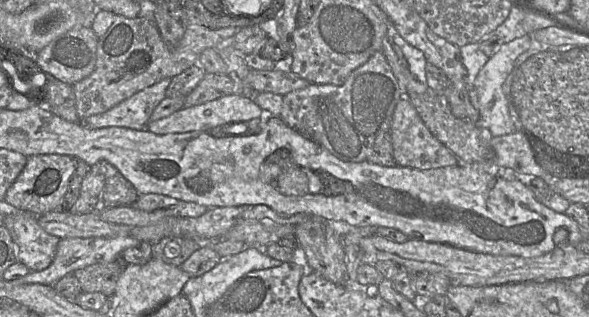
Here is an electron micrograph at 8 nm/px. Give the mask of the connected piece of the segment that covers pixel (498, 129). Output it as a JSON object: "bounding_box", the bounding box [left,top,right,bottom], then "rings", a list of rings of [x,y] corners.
{"bounding_box":[469,34,532,137],"rings":[[[527,34],[502,44],[500,49],[489,58],[480,70],[472,86],[469,86],[470,102],[479,112],[479,120],[476,125],[481,129],[489,129],[493,137],[512,134],[517,131],[509,115],[508,99],[503,93],[502,85],[513,71],[516,59],[531,47],[532,36]]]}

